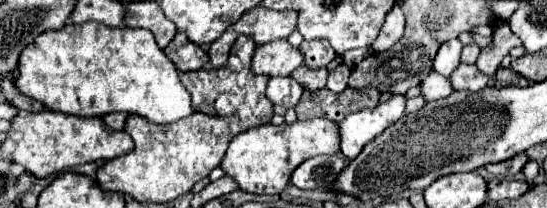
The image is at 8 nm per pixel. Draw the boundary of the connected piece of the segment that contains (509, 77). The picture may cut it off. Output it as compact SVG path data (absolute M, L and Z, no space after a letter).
M499 67L499 69L497 69L495 79L497 79L497 83L495 83L497 87L507 87L507 85L525 87L525 85L529 85L529 81L527 81L525 77L521 77L519 73L515 73L513 69L503 69L503 67Z

